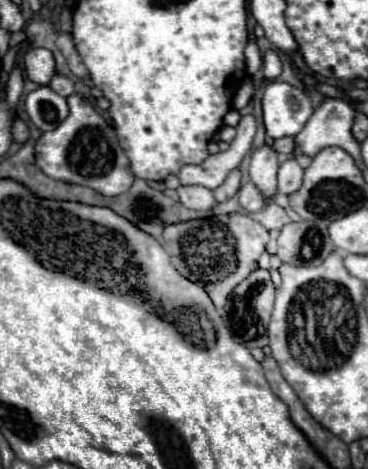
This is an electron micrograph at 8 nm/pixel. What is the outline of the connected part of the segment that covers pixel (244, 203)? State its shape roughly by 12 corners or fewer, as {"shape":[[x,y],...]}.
{"shape":[[253,183],[239,189],[239,205],[247,213],[263,209],[261,191]]}

